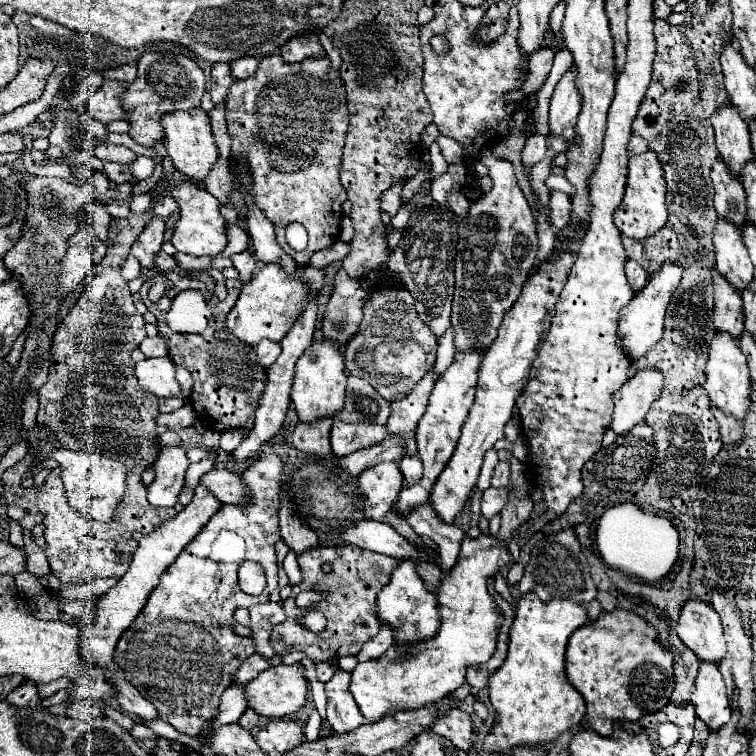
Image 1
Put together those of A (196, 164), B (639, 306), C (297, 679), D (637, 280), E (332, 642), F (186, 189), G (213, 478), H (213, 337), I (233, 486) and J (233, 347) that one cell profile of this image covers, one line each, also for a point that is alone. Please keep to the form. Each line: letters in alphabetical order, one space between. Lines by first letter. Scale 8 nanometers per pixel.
A
B
C
D
E
F
G I
H J

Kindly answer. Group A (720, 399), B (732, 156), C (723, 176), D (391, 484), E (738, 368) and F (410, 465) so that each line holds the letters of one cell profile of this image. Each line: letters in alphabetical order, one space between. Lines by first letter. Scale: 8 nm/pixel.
A E
B
C
D
F

